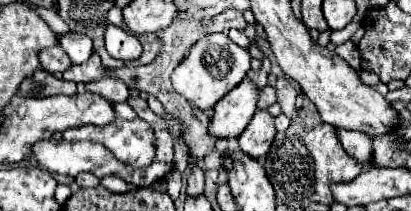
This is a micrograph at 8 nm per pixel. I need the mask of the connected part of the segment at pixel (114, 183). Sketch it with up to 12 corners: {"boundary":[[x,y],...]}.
{"boundary":[[113,176],[101,178],[101,186],[113,194],[125,194],[129,184]]}

